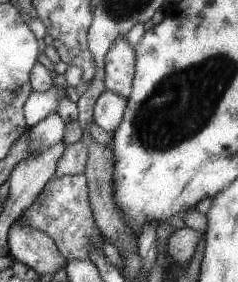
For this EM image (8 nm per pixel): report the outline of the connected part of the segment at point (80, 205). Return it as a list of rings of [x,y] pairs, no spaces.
[[[83,173],[49,179],[34,202],[18,217],[20,222],[46,233],[68,262],[74,259],[88,259],[87,246],[102,249],[104,237],[94,224],[94,217],[88,200],[87,180]]]

